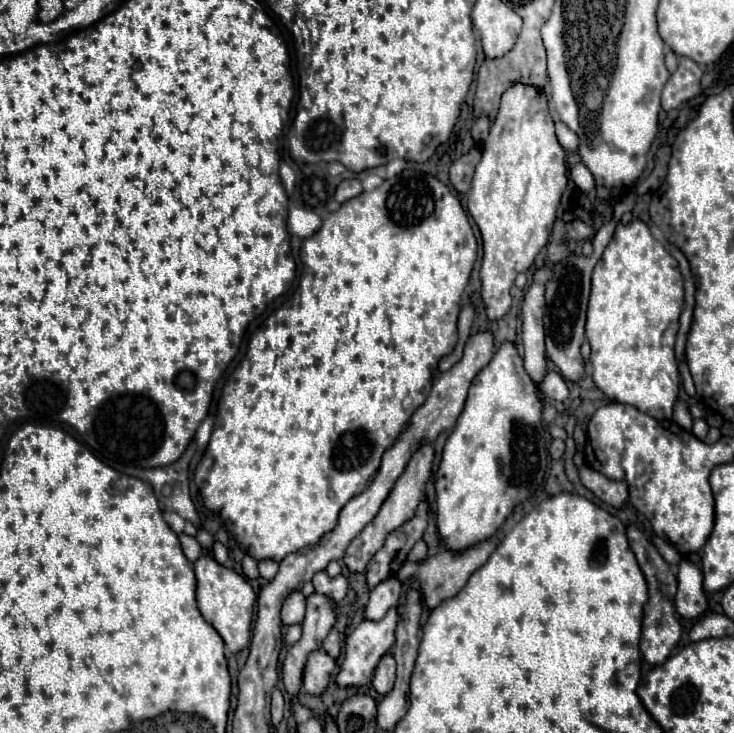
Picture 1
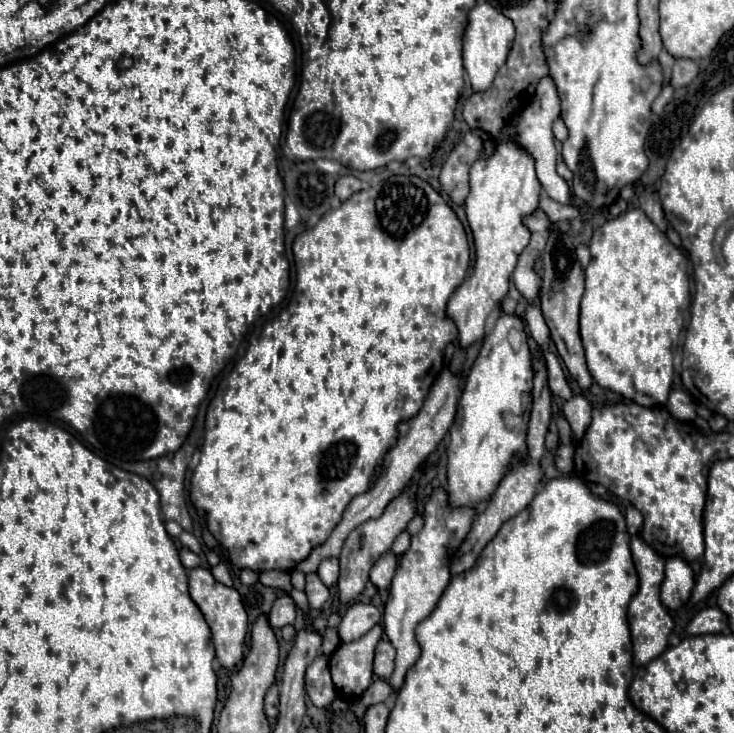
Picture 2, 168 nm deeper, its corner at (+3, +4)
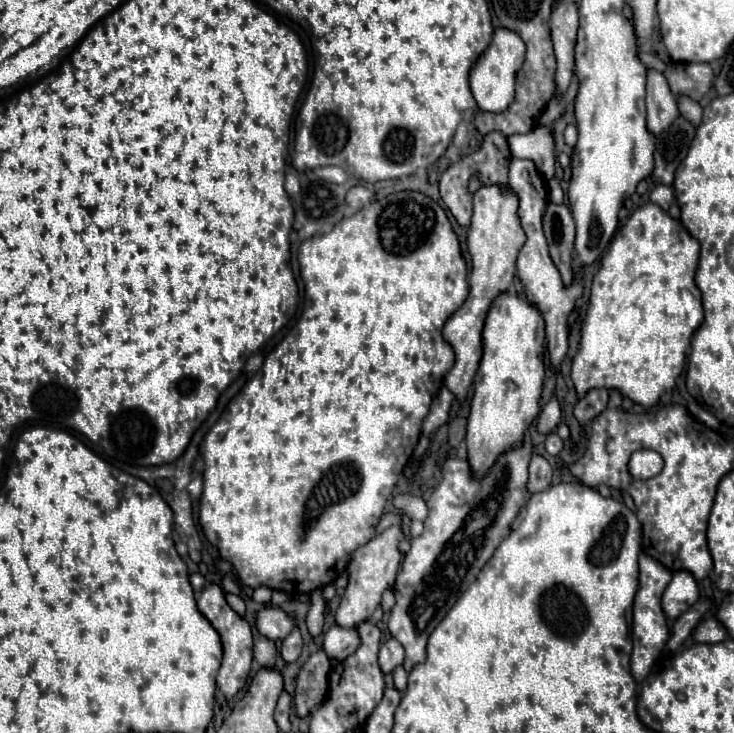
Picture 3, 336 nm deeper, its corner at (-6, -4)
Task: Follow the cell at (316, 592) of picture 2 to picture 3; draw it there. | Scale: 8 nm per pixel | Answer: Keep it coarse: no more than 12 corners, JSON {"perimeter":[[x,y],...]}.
{"perimeter":[[323,589],[311,593],[307,629],[313,637],[323,631],[327,603]]}

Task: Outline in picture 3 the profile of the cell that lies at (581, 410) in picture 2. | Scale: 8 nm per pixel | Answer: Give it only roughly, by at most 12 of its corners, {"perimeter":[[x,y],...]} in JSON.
{"perimeter":[[659,205],[591,283],[577,399],[670,403],[703,321],[699,243]]}

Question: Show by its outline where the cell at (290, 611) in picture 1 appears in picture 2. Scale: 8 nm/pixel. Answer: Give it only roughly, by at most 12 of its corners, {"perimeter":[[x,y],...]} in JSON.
{"perimeter":[[290,595],[278,597],[268,613],[272,629],[294,623],[296,605]]}

